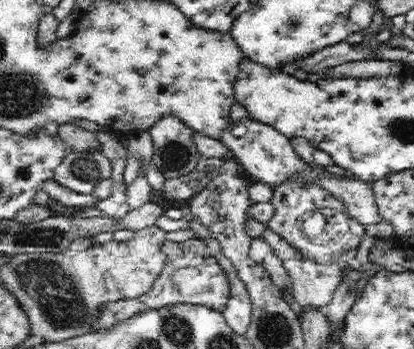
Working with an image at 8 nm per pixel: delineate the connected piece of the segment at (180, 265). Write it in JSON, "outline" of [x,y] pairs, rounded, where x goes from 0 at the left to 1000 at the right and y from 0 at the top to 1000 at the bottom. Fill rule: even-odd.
{"outline":[[[473,679],[435,696],[399,688],[394,716],[406,731],[406,756],[391,785],[382,791],[382,802],[372,808],[367,831],[338,854],[271,865],[271,871],[251,877],[237,937],[266,934],[285,914],[309,911],[329,891],[391,874],[418,874],[428,865],[490,871],[527,891],[539,891],[546,883],[551,811],[527,768],[522,739],[507,731],[493,688]]]}

